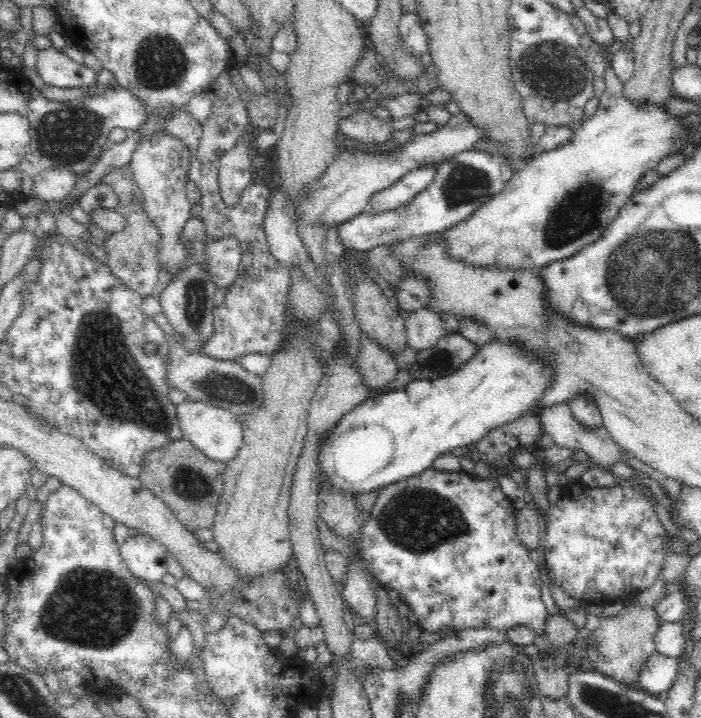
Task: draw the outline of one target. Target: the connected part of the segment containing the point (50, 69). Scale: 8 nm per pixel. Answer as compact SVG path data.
M53 46L37 50L36 70L46 85L59 87L85 87L97 78L88 65L72 61Z

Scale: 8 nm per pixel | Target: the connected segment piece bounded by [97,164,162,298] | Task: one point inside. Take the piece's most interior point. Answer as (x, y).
(132, 252)

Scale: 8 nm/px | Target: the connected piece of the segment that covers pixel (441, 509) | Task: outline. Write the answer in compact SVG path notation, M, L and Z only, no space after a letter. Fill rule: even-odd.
M428 468L382 489L369 520L362 526L364 566L373 582L398 592L423 631L440 632L446 626L456 630L492 627L507 631L526 624L536 631L536 636L543 633L548 612L539 591L541 571L530 561L530 549L516 532L513 500L504 496L494 476L479 479L463 470L438 472Z

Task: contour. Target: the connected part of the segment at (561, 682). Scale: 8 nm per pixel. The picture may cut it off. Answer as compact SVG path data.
M549 656L534 661L538 688L543 696L551 699L564 698L569 688L569 674L562 666L554 664Z

